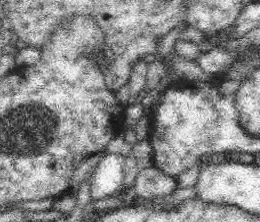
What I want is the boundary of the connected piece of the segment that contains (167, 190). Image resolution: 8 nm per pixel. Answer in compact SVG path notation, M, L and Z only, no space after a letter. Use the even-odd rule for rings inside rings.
M153 164L137 174L133 186L138 196L150 202L152 198L158 198L158 196L170 196L177 189L177 179L164 174Z

